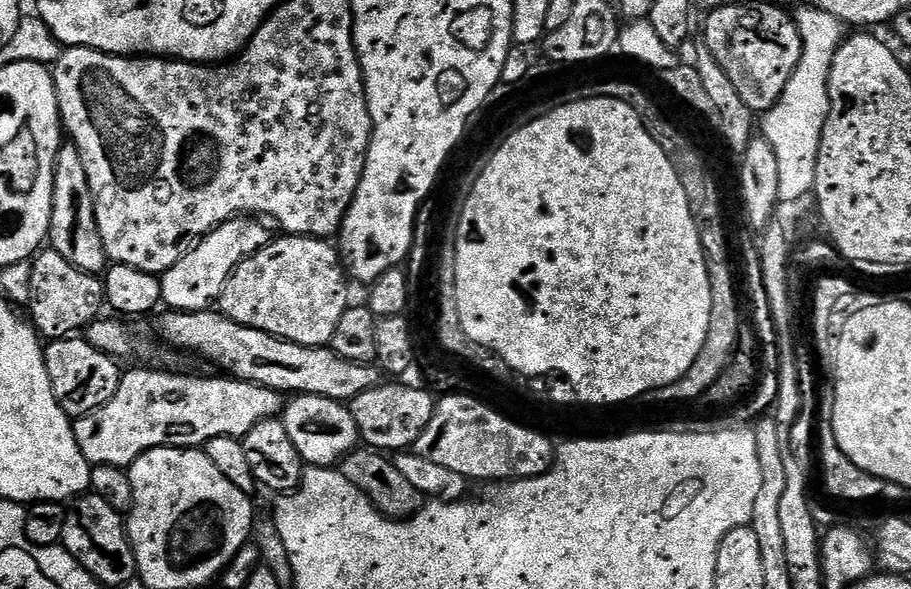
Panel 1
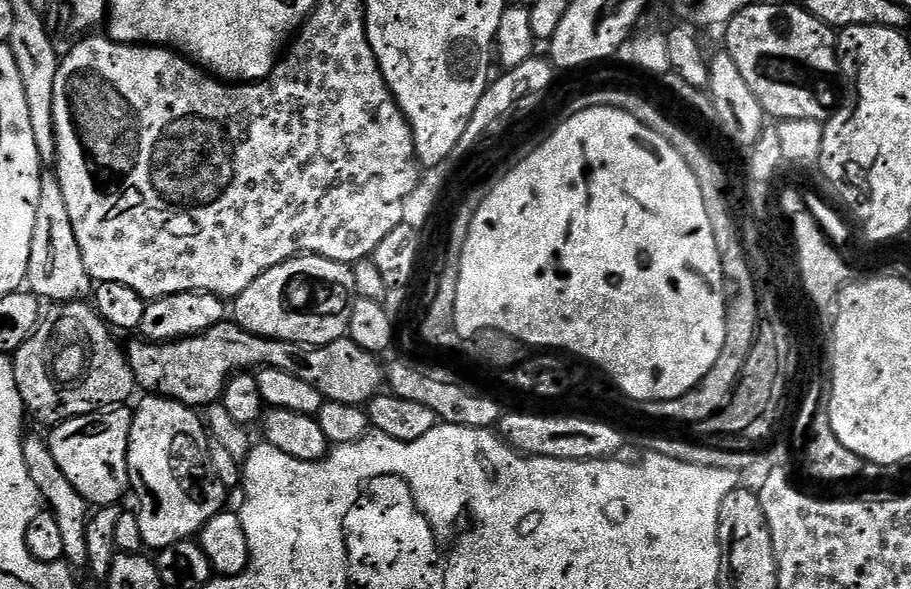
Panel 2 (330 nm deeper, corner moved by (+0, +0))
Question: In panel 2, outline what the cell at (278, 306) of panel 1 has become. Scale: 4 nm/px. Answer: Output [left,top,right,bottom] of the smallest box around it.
[230,254,355,344]

